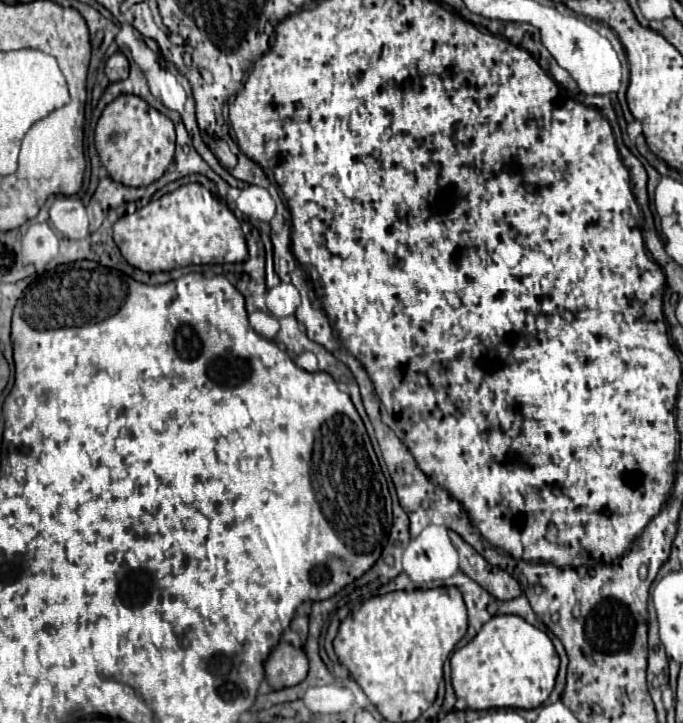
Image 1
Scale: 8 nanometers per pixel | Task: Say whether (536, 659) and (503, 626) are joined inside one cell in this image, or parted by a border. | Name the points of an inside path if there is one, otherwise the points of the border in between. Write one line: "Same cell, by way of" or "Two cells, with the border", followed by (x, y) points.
Same cell, by way of (515, 645)

